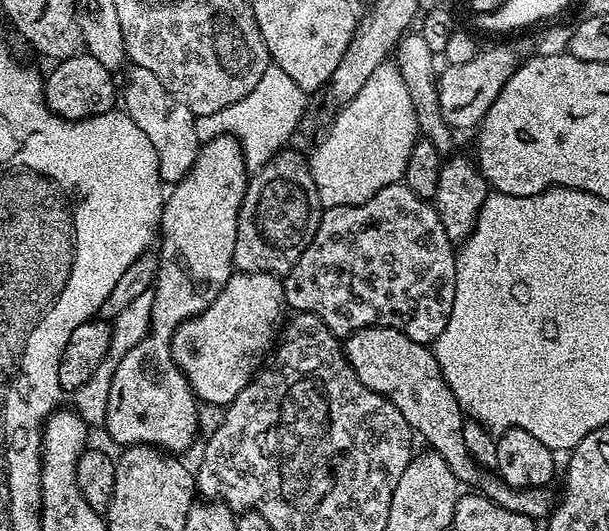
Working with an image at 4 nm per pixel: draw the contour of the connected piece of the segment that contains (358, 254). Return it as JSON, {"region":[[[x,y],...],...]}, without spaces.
{"region":[[[395,184],[380,188],[380,192],[376,192],[376,196],[372,196],[366,202],[361,202],[359,206],[331,206],[323,209],[322,219],[316,228],[316,236],[312,236],[312,244],[308,244],[308,248],[304,248],[300,260],[296,260],[296,264],[285,274],[282,282],[282,296],[285,305],[289,309],[291,306],[291,311],[300,314],[314,314],[320,320],[324,320],[327,328],[333,334],[337,334],[339,339],[349,338],[360,328],[387,326],[404,332],[404,336],[412,336],[412,340],[416,340],[420,344],[430,346],[438,339],[440,332],[444,332],[450,319],[452,304],[456,296],[457,271],[456,246],[455,243],[448,240],[448,232],[444,232],[444,224],[440,224],[438,209],[427,199],[416,196],[416,192],[412,192],[412,188],[408,188],[405,184]]]}

